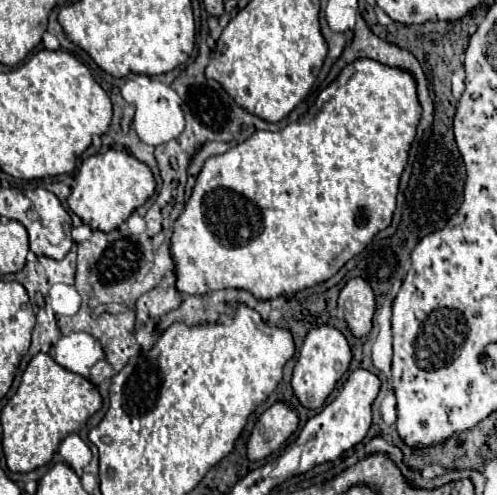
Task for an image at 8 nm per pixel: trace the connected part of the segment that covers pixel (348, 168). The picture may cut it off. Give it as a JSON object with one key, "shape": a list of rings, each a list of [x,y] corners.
{"shape":[[[355,59],[339,73],[339,77],[327,89],[321,91],[315,105],[305,115],[301,115],[299,121],[289,123],[283,131],[275,131],[275,133],[255,131],[249,139],[229,149],[227,153],[209,157],[197,177],[193,195],[187,201],[183,215],[175,221],[175,227],[173,227],[171,253],[177,265],[177,283],[175,283],[177,289],[187,295],[205,295],[209,291],[243,287],[253,295],[259,295],[259,299],[275,299],[279,295],[291,295],[291,293],[303,291],[307,287],[313,287],[333,277],[351,257],[359,255],[379,231],[389,227],[391,215],[395,211],[395,195],[399,189],[399,179],[407,165],[409,149],[415,139],[419,119],[421,119],[421,105],[417,97],[417,83],[409,71],[375,63],[373,59]]]}

